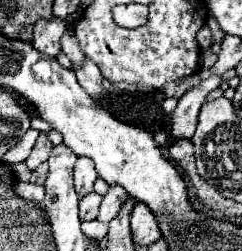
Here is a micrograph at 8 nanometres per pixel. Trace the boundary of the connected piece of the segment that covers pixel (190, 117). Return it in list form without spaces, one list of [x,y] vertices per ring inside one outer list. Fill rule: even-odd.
[[[210,75],[208,79],[202,79],[200,85],[196,85],[194,89],[190,89],[188,93],[182,95],[182,99],[178,101],[176,111],[170,115],[172,119],[172,137],[184,137],[184,139],[192,139],[194,131],[196,131],[196,121],[198,121],[198,111],[202,107],[202,103],[206,101],[206,95],[220,87],[222,83],[222,75]]]

